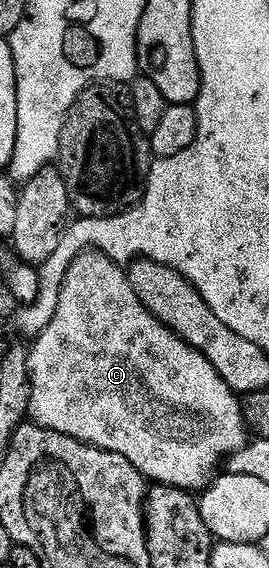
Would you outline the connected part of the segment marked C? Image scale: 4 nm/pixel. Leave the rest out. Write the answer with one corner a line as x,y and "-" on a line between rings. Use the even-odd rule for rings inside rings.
89,249
84,254
79,255
74,262
70,265
70,269
66,273
64,283
60,286
60,296
58,297
58,309
54,309
54,317
50,321
50,325
46,325
46,329
42,329
42,333
31,344
28,351
28,383
32,386
30,389
30,405
28,406
30,412
31,422
38,424
39,427
46,429
54,429
63,435
74,437
83,443
89,443
95,447
106,449
110,453
118,453
122,457
126,457
126,461
130,461
130,465
134,465
134,469
138,469
144,475
145,480
151,481
156,485
163,485
166,487
181,487
183,491
190,491
193,493
199,492
201,489
208,487
212,483
214,476
217,474
218,469
216,466
221,466
222,461
227,460
229,455
233,455
238,449
242,449
245,443
249,442
250,432
248,424
244,422
244,409
242,406
241,396
233,391
230,385
226,385
224,378
218,373
218,369
214,369
214,365
210,365
210,361
206,361
206,357
198,349
194,349
186,341
182,341
182,337
178,337
166,325
162,325
162,321
158,321
158,317
154,317
146,309
146,305
142,305
142,301
138,301
138,293
134,293
134,289
128,280
128,272
119,263
115,263
110,257
103,255
101,251

